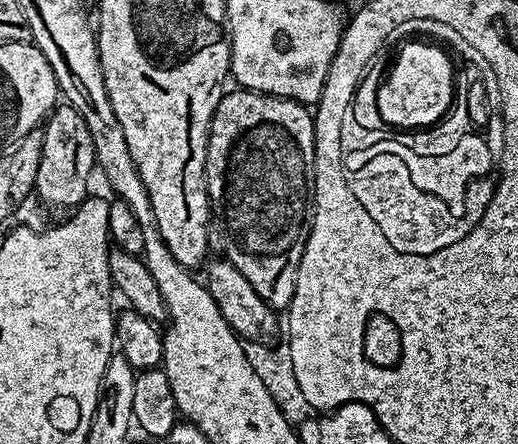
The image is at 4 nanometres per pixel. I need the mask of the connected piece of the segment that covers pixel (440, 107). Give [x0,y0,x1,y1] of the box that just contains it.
[377,41,455,130]

